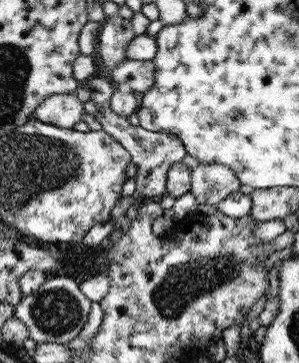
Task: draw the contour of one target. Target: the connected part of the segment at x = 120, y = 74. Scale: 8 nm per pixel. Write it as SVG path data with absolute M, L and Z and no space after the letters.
M125 60L109 68L109 77L122 91L144 94L154 82L154 63L152 61Z

